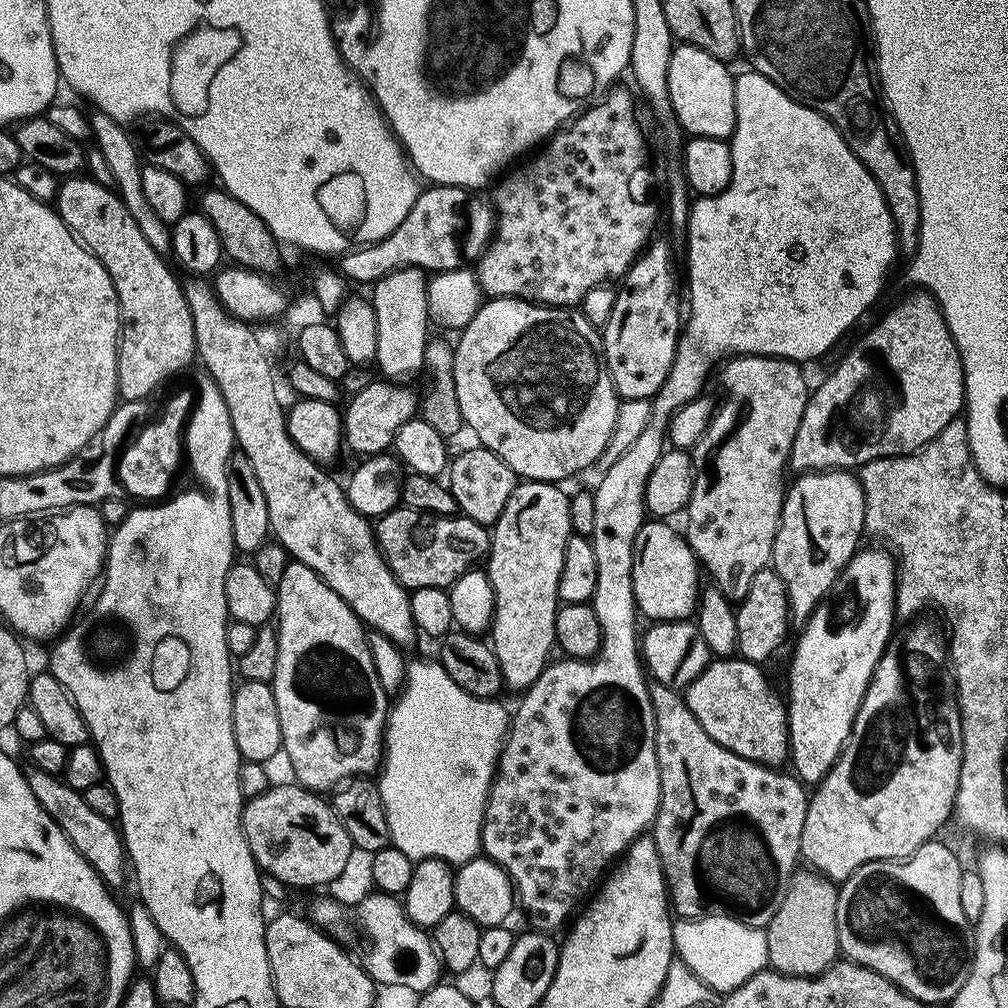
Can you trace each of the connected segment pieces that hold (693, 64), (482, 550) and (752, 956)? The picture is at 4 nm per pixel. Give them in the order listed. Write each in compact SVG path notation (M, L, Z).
M689 44L677 47L677 52L669 59L669 96L672 103L671 115L681 129L684 128L692 138L712 138L714 140L731 141L736 134L738 122L738 106L736 105L736 76L723 60L706 54L706 50L698 50Z
M401 506L383 517L374 531L384 561L390 566L394 578L398 578L400 585L409 593L431 588L451 590L466 573L477 571L492 551L489 529L463 514L431 516L429 512L416 512Z
M707 916L704 920L677 919L674 942L679 963L685 964L702 983L718 994L740 988L769 967L767 931L751 928L734 918Z

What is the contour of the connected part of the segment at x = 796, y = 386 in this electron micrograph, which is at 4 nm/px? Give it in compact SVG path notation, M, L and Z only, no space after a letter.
M741 356L729 359L723 368L728 401L715 409L706 434L694 449L696 485L686 513L686 539L707 575L709 572L713 582L720 587L721 594L728 600L739 602L750 594L754 578L772 564L780 517L784 514L784 472L789 471L788 459L794 450L794 438L798 438L798 426L802 426L802 418L806 414L810 387L804 377L805 369L790 360Z

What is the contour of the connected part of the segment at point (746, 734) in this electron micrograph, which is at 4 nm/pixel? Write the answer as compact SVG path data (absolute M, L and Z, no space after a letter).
M743 658L713 659L708 669L686 690L694 718L702 722L706 734L726 750L760 764L783 769L789 763L792 741L788 734L788 705L772 689L765 669Z

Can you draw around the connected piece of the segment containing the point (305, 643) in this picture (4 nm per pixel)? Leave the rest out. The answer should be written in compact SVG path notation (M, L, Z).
M289 563L286 570L286 578L282 578L278 589L278 621L280 620L280 645L276 648L276 677L270 680L272 693L278 702L278 718L282 722L282 738L284 739L283 755L288 755L292 763L292 772L295 783L302 788L309 788L317 794L328 794L349 782L359 781L361 778L368 778L371 772L379 773L386 759L386 733L390 719L390 697L388 691L382 686L378 678L378 670L374 666L372 651L368 645L369 633L365 625L354 614L354 610L310 566Z

